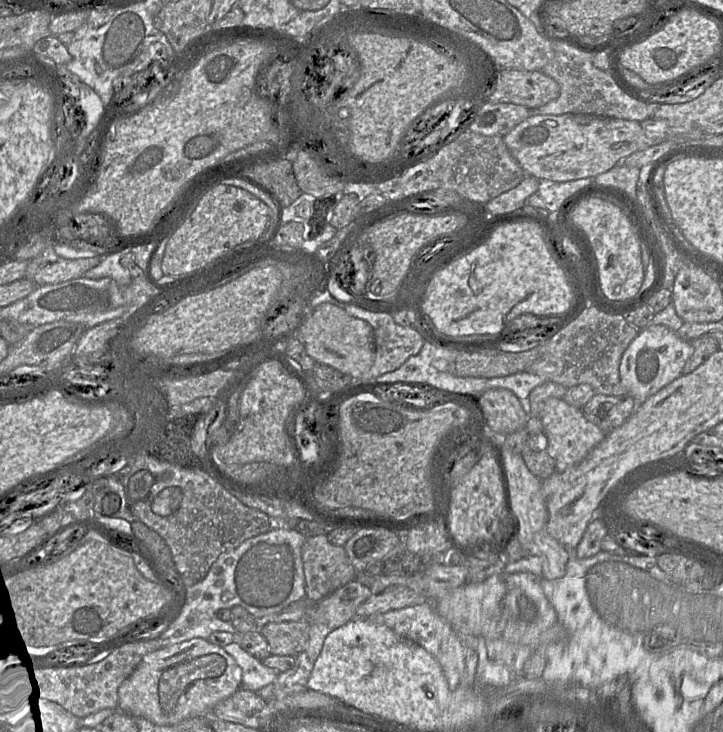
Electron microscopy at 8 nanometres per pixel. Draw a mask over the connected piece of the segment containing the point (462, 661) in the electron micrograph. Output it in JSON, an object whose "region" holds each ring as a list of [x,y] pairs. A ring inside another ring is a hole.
{"region":[[[428,601],[416,606],[375,614],[365,619],[389,627],[401,638],[419,644],[432,654],[439,662],[450,690],[473,686],[478,654],[461,642],[452,627],[439,616],[431,602]]]}

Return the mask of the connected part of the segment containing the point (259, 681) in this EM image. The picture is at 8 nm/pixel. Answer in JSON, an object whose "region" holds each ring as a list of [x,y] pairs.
{"region":[[[237,642],[226,645],[223,649],[234,658],[241,668],[241,687],[246,690],[256,692],[264,686],[273,683],[280,674],[277,669],[265,666],[262,661],[246,652]]]}

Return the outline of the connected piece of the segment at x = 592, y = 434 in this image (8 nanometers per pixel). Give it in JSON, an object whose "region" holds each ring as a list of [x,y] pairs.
{"region":[[[561,398],[545,401],[542,425],[549,441],[549,455],[555,460],[556,472],[564,472],[581,462],[606,436],[598,426],[585,418],[582,408],[569,405]]]}

